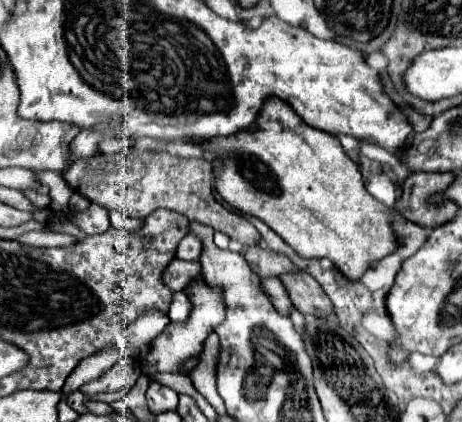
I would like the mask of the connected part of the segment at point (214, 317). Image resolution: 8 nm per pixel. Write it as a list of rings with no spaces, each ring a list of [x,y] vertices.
[[[196,278],[190,282],[190,288],[186,288],[184,292],[188,292],[188,298],[194,306],[192,314],[188,320],[184,322],[170,322],[166,326],[166,330],[156,336],[150,344],[150,352],[148,352],[148,358],[144,362],[144,370],[150,372],[150,374],[156,374],[156,372],[178,372],[180,364],[196,354],[202,352],[204,348],[204,340],[208,338],[210,332],[214,332],[214,328],[224,320],[224,304],[222,304],[222,298],[216,290],[208,288],[204,284],[204,280]]]

